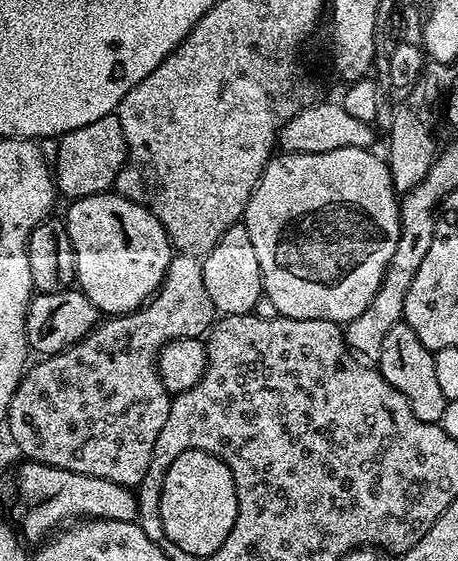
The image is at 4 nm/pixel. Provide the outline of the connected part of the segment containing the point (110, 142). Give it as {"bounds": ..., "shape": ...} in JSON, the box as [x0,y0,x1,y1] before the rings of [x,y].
{"bounds":[52,112,126,199],"shape":[[[117,112],[96,119],[85,127],[76,127],[57,138],[58,154],[52,157],[54,183],[59,194],[66,199],[77,199],[114,189],[114,180],[126,166],[126,140],[124,127],[120,127]]]}

